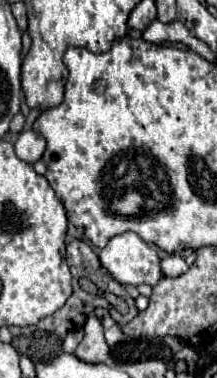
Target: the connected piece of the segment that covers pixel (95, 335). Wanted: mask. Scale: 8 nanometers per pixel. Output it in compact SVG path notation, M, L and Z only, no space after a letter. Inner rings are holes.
M99 318L87 320L83 330L85 330L85 336L83 336L79 348L75 350L75 356L85 362L105 362L111 350L105 342L101 320Z

